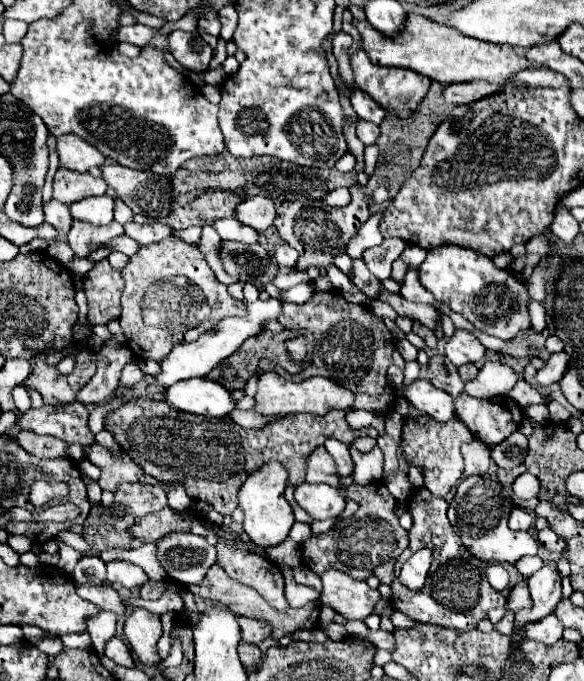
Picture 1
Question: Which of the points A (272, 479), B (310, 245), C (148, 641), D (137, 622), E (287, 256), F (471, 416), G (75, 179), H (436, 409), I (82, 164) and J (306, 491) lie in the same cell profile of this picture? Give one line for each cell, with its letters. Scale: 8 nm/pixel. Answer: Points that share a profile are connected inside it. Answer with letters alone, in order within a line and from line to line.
A
B
C D
E
F
G
H
I
J

